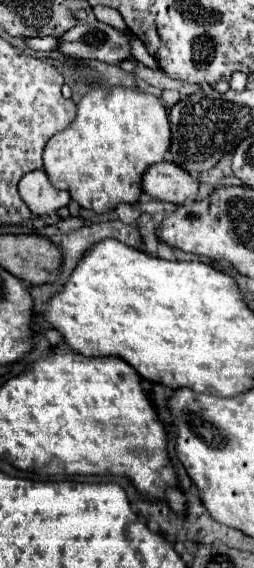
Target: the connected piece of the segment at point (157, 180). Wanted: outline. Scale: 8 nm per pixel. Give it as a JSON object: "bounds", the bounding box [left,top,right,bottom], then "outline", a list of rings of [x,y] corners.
{"bounds":[143,162,199,204],"outline":[[[161,162],[145,172],[143,192],[161,202],[189,204],[199,196],[199,182],[191,178],[183,168]]]}

